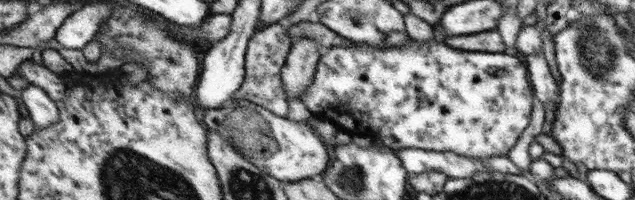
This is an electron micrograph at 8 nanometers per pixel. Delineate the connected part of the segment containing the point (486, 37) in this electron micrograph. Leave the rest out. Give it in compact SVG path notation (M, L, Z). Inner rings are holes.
M497 29L463 36L447 35L443 42L450 47L464 51L483 51L486 53L504 53L506 51L506 45L504 45Z

